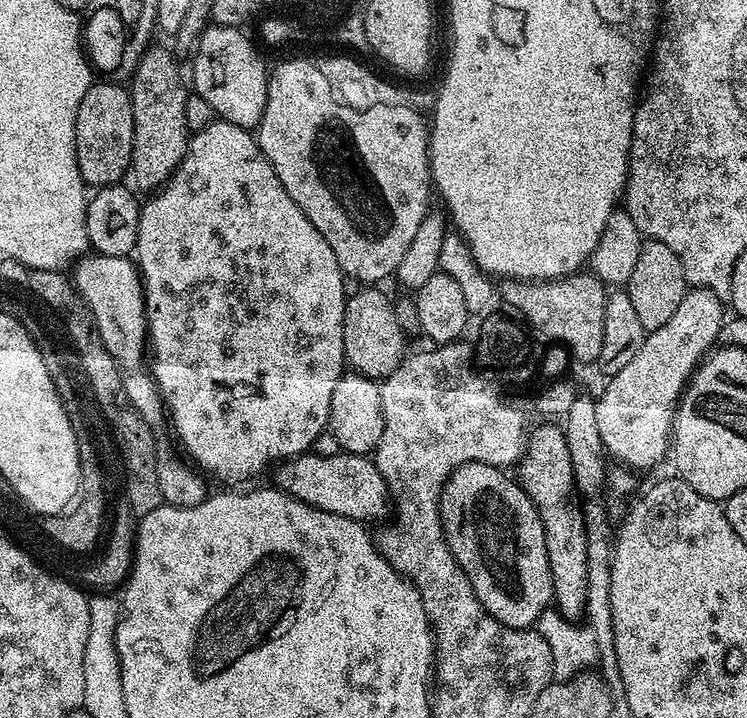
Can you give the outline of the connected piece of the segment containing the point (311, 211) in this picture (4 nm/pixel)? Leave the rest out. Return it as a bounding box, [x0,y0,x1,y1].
[254,58,433,286]

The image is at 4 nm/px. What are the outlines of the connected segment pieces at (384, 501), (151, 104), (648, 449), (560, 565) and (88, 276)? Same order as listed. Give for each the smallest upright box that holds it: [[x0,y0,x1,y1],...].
[[275,451,390,522],[130,46,190,190],[595,287,726,470],[518,422,587,621],[70,254,148,369]]

